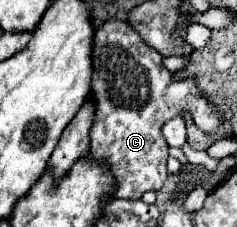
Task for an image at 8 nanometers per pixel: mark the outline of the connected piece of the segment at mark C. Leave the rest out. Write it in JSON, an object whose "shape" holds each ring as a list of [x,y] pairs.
{"shape":[[[123,20],[95,26],[91,62],[93,80],[89,98],[95,102],[95,120],[89,158],[107,162],[115,176],[111,198],[137,200],[147,190],[157,192],[167,178],[167,142],[163,142],[161,134],[163,122],[191,112],[203,132],[213,132],[221,126],[219,112],[201,96],[193,80],[175,82],[173,74],[163,66],[163,56],[151,50]]]}

